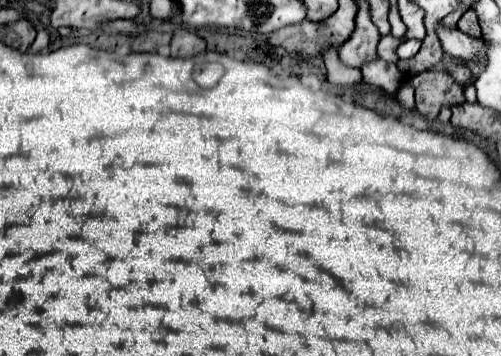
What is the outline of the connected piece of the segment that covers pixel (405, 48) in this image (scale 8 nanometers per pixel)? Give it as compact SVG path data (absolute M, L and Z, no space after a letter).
M409 39L409 41L401 43L401 59L411 59L415 57L417 51L419 51L419 47L421 47L421 41L417 41L417 39Z

